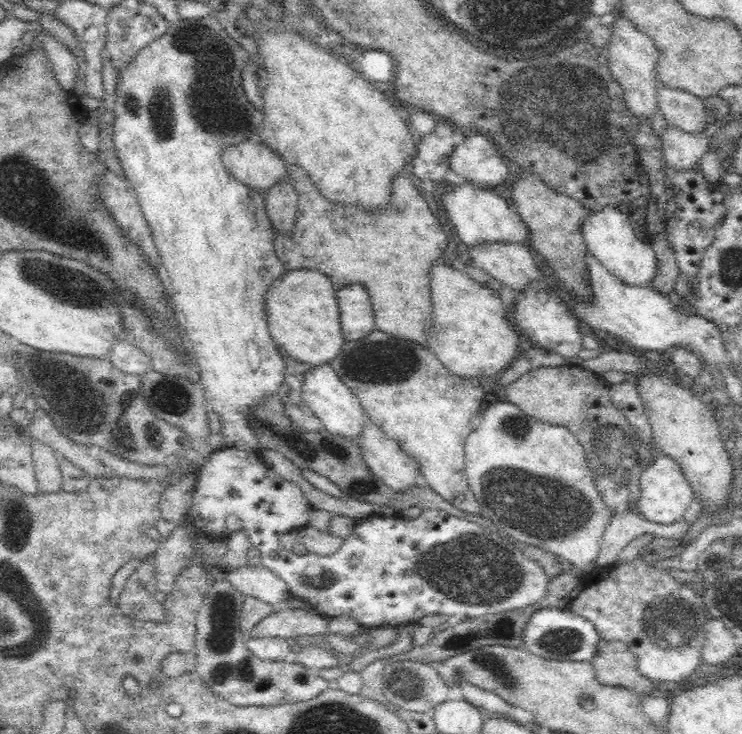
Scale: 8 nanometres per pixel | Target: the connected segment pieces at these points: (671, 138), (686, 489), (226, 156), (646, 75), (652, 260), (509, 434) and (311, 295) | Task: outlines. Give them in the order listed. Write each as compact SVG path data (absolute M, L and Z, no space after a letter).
M670 126L670 132L660 138L668 166L672 170L688 170L696 166L700 158L706 156L712 136L712 128L704 134L688 134L684 130L678 130L676 126Z
M660 456L652 464L644 468L640 474L640 496L636 502L636 512L652 522L658 524L672 524L676 520L682 520L684 514L690 514L690 506L694 502L694 488L688 484L684 470L680 468L680 462L670 456Z
M246 140L240 142L240 146L228 146L222 154L222 162L236 182L242 182L246 188L260 194L266 194L278 182L288 178L284 160L260 140Z
M616 14L616 20L612 24L614 34L610 36L610 42L606 44L608 52L608 66L610 66L610 76L618 82L622 88L622 94L628 102L628 108L632 110L634 118L644 118L650 124L650 118L660 114L658 106L658 88L664 86L664 82L658 78L656 64L660 62L660 50L656 48L654 40L648 34L640 34L634 28L634 22L630 22L624 14Z
M606 206L600 212L592 212L592 216L584 222L582 236L584 236L584 244L588 246L590 254L604 268L608 268L610 274L618 276L622 282L626 282L630 286L648 286L648 282L656 276L658 260L652 250L652 244L648 240L646 242L638 240L636 232L630 224L630 216L618 212L616 208Z
M496 402L480 414L476 428L468 434L466 476L476 500L482 506L480 514L490 518L498 526L498 532L504 536L510 534L510 538L520 546L534 544L552 552L552 556L558 554L558 560L568 560L586 574L588 568L592 568L590 562L600 556L604 530L614 518L614 510L604 504L602 494L594 486L596 474L588 468L586 456L584 446L570 428L540 422L538 418L526 414L518 404Z
M288 270L282 278L270 284L268 294L264 294L264 302L272 340L284 346L296 360L320 366L324 362L332 362L344 344L348 344L340 324L340 302L326 274L318 270Z

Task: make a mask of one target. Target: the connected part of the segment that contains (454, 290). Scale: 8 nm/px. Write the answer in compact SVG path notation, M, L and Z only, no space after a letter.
M446 264L430 270L430 290L434 308L434 326L428 334L428 346L438 360L456 376L464 378L496 378L516 362L524 336L510 320L512 304L504 302L494 290L476 282L468 272Z

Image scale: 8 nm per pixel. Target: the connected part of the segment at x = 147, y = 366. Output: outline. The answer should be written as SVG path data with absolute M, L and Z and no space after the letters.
M118 338L112 344L112 350L108 352L108 360L122 372L126 374L146 374L148 370L152 370L152 362L150 358L134 344L130 344L126 338Z

